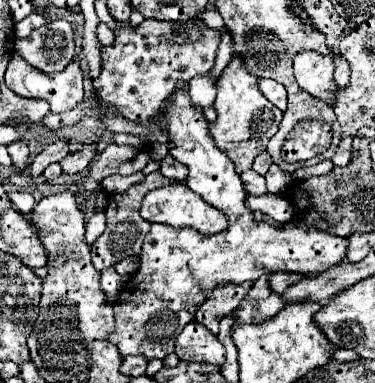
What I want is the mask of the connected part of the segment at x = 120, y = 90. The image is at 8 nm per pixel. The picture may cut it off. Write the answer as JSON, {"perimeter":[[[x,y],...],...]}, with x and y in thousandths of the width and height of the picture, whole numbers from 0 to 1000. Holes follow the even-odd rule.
{"perimeter":[[[531,47],[504,57],[515,63],[461,73],[461,63],[445,57],[381,52],[365,73],[307,78],[307,110],[269,125],[269,193],[243,209],[264,266],[301,277],[333,313],[397,329],[413,303],[435,308],[429,329],[445,345],[445,371],[461,376],[451,402],[504,439],[499,486],[611,574],[605,606],[573,616],[536,616],[515,595],[467,601],[440,585],[403,590],[371,668],[381,689],[333,742],[301,799],[307,867],[291,883],[323,930],[376,924],[392,940],[435,940],[461,919],[467,883],[520,836],[525,804],[557,778],[568,752],[680,736],[707,710],[781,710],[829,726],[925,674],[925,621],[792,580],[765,580],[760,590],[680,580],[675,554],[653,538],[659,496],[621,423],[584,397],[557,360],[541,287],[515,277],[499,230],[472,230],[472,214],[504,219],[515,198],[563,183],[589,110],[589,78],[547,68]],[[435,99],[509,99],[509,110],[456,115]]]}

